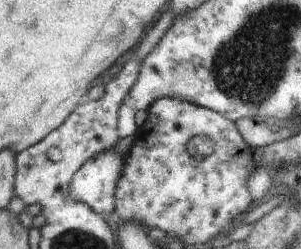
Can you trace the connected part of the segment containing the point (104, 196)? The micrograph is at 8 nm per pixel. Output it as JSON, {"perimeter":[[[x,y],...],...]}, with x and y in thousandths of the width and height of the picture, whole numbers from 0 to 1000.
{"perimeter":[[[372,598],[372,606],[349,606],[312,639],[299,639],[286,663],[272,663],[272,679],[256,687],[243,711],[243,735],[233,743],[233,791],[246,807],[266,807],[309,835],[346,880],[365,880],[382,851],[392,727],[412,687],[409,631],[419,622],[422,614],[399,622],[385,598]]]}

